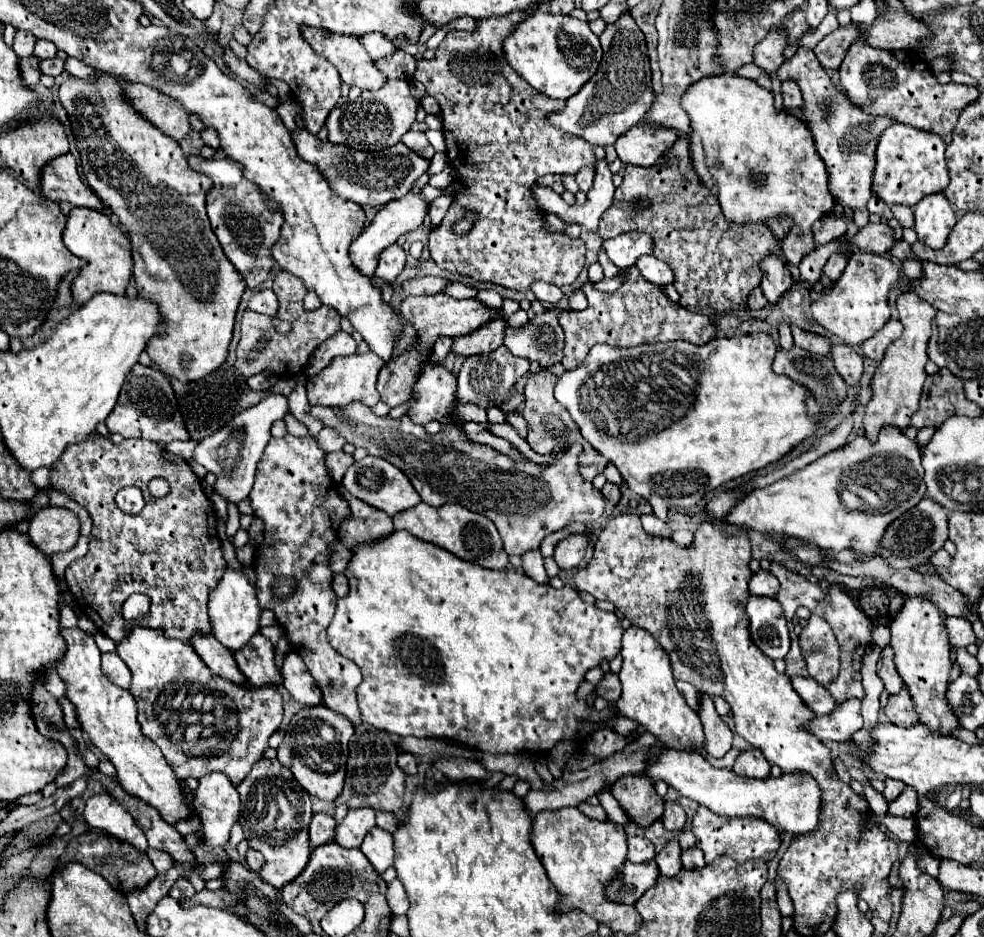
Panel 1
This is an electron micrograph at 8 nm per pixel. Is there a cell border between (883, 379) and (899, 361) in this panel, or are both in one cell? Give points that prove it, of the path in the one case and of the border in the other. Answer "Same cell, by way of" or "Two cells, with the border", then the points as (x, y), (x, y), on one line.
Same cell, by way of (895, 374)

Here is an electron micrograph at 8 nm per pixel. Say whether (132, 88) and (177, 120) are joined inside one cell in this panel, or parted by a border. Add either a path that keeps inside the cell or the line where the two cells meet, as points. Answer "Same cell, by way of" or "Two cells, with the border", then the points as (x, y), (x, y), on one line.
Same cell, by way of (151, 101), (168, 120)

